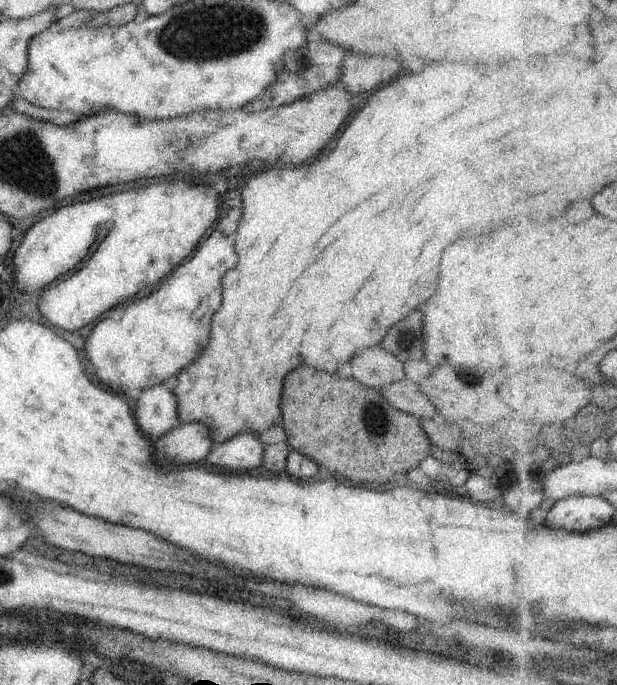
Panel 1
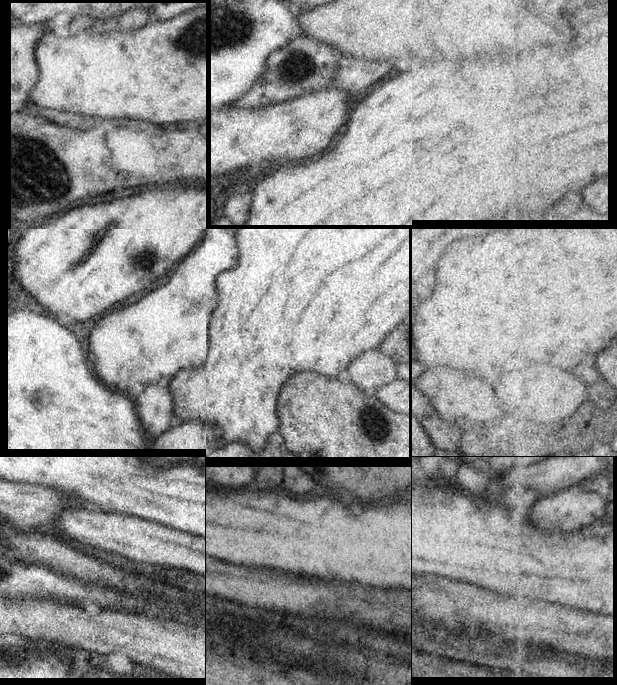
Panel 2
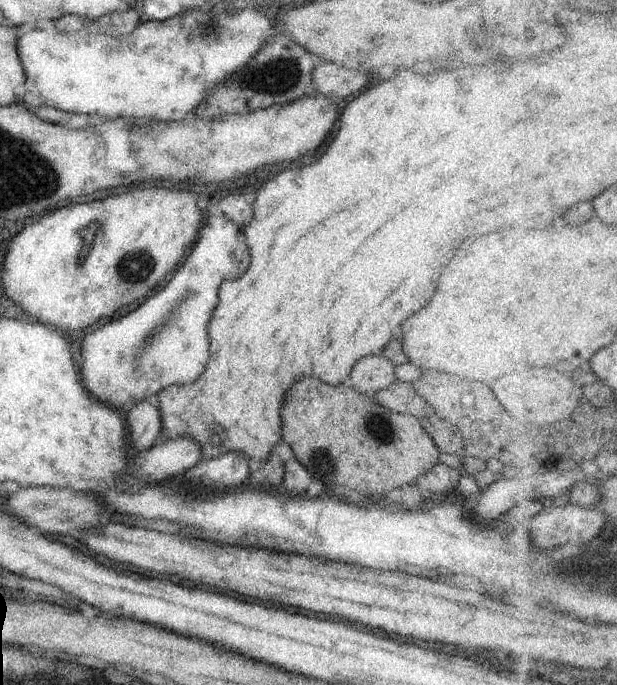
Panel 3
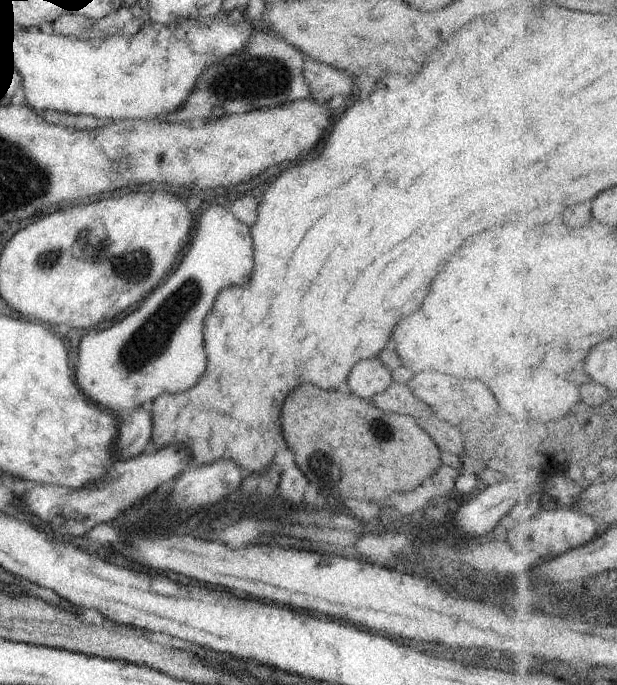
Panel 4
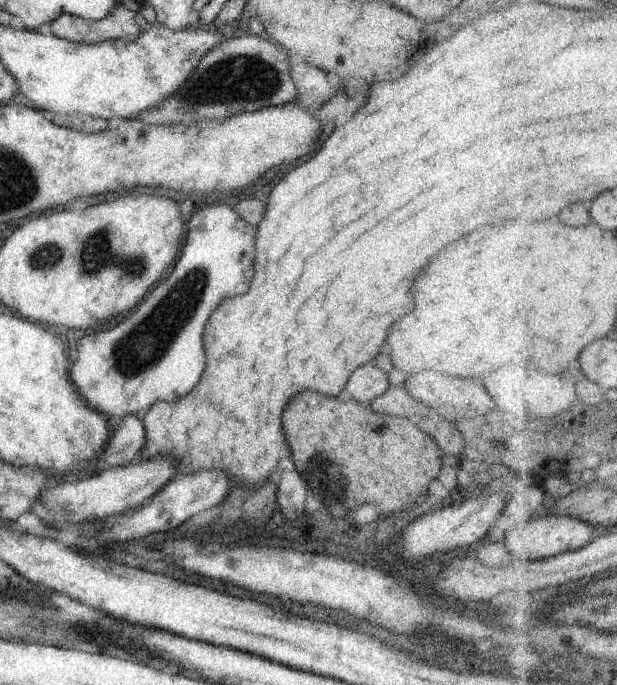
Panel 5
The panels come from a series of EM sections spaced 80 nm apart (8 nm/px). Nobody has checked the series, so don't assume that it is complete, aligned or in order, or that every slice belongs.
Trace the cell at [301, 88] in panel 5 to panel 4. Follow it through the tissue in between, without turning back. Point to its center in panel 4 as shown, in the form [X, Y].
[324, 82]

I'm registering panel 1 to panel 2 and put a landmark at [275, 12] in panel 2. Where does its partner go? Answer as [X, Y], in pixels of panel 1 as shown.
[270, 16]

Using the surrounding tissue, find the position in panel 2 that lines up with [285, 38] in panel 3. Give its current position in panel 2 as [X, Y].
[290, 34]

